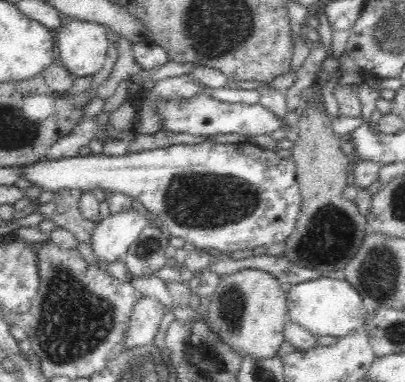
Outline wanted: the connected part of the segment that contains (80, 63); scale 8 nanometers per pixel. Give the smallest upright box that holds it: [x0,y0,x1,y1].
[54,19,110,76]

